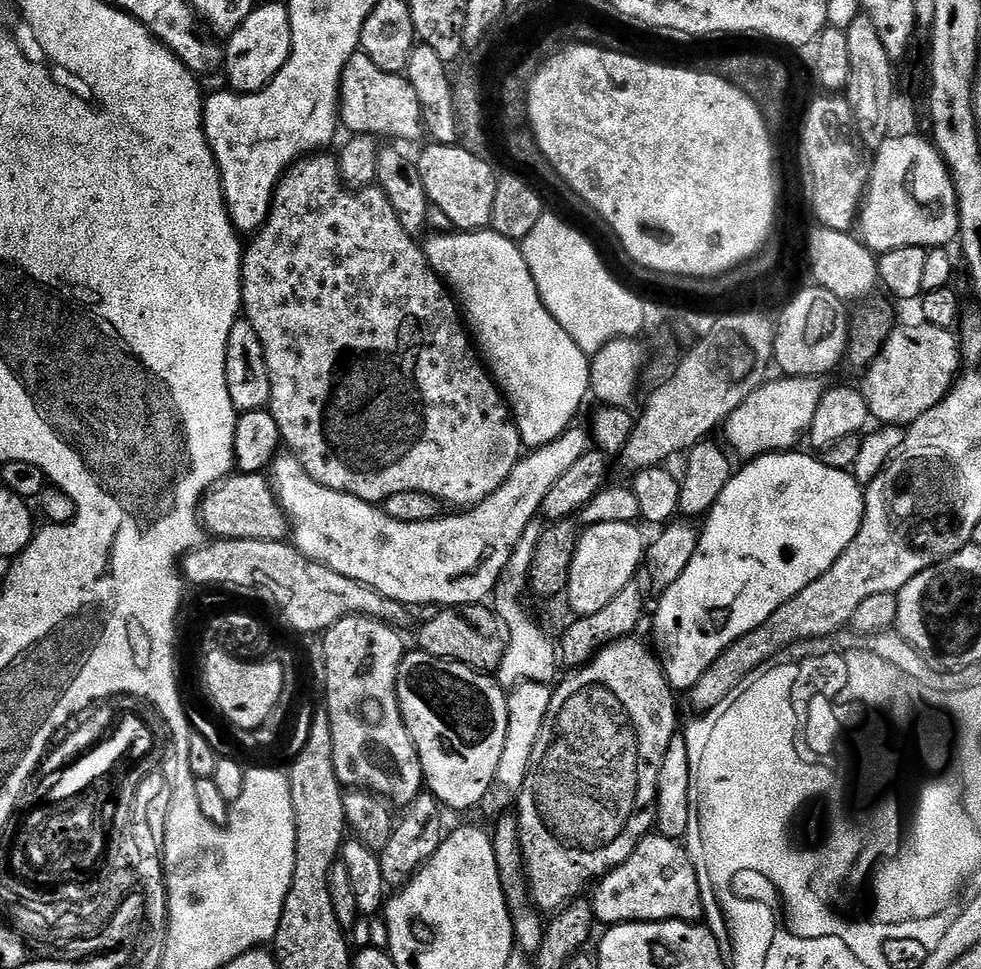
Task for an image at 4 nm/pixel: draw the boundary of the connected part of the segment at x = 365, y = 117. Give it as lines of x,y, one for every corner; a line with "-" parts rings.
357,54
346,62
340,79
338,120
352,134
379,138
393,136
396,140
416,140
425,135
418,95
403,75
386,73
365,54

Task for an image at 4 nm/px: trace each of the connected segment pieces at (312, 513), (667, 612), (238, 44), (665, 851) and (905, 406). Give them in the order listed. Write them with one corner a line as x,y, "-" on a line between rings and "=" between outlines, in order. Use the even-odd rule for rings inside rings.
571,427
566,430
559,438
552,441
552,443
545,446
537,447
530,453
527,453
524,457
521,457
519,463
516,464
514,470
511,471
506,482
502,487
499,487
494,494
487,497
487,499
475,505
472,509
469,509
466,514
460,516
446,516
436,517
435,520
427,520
426,522
398,522
394,518
390,518
377,507
375,503
363,500
357,496
351,496
345,492
335,492
329,488
323,488
318,482
314,482
314,478
310,478
308,474
304,472
304,468
296,460
296,457
291,454
280,454
272,461
270,465
270,488
274,493
276,503
283,515
292,523
292,537
290,537
291,543
294,545
297,552
307,560
312,560
315,564
321,564
322,566
329,568
334,574
340,574
342,578
348,578
359,584
365,584
368,588
373,588
379,596
385,596
390,598
391,601
398,601
400,605
408,606
434,606
433,608
462,608
464,604
472,604
480,601
483,597
489,597
492,590
500,576
500,572
504,570
504,566
508,564
510,556
526,526
533,521
537,514
541,511
544,505
546,494
561,480
562,475
569,472
570,467
574,466
574,463
581,460
587,451
591,449
592,438
587,429
=
800,450
787,452
768,452
764,456
758,456
743,465
744,469
737,471
729,478
728,485
721,492
713,506
706,513
706,519
698,532
696,552
690,558
686,570
673,584
663,589
660,605
656,608
656,617
652,620
652,640
656,643
655,655
658,657
664,677
668,680
668,687
673,690
691,690
699,679
706,674
706,670
719,656
727,650
736,640
750,634
755,628
762,626
786,601
794,597
802,590
806,590
822,574
826,574
834,566
834,562
854,542
858,534
860,524
864,521
864,494
865,489
855,479
851,471
842,468
831,468
823,459
812,456
803,456
=
287,7
255,9
254,15
247,16
244,25
232,33
230,43
233,44
230,56
232,73
228,76
227,87
237,94
260,92
286,66
288,56
292,52
292,35
288,21
-
268,24
272,24
268,28
=
659,834
643,836
626,860
595,885
596,893
590,897
593,917
604,926
664,920
699,921
705,915
701,877
683,846
=
923,323
917,327
889,331
882,350
875,353
876,361
868,368
862,400
869,417
881,420
881,425
910,426
926,410
938,406
957,379
956,358
960,356
957,337
951,336
953,333
946,328

